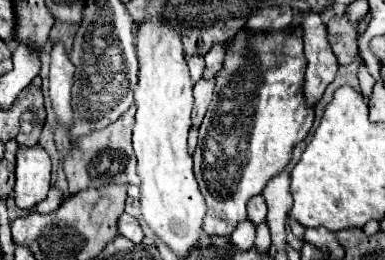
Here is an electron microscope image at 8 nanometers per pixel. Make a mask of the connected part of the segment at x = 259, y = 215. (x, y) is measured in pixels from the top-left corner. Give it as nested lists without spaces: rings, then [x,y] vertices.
[[[261,195],[253,197],[253,199],[249,201],[249,205],[247,205],[247,211],[249,211],[249,221],[251,221],[251,223],[255,223],[255,225],[263,223],[263,221],[265,221],[265,215],[267,215],[267,205],[265,205],[263,197],[261,197]]]

